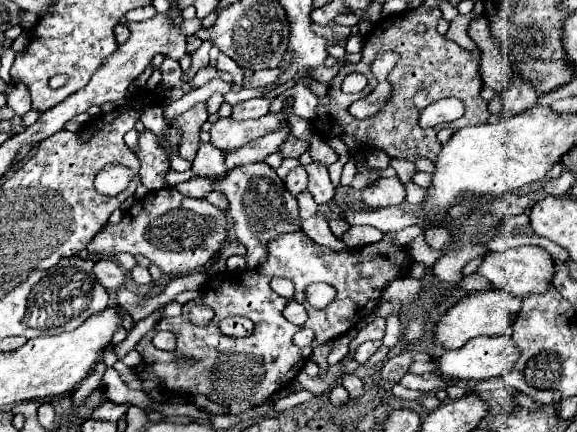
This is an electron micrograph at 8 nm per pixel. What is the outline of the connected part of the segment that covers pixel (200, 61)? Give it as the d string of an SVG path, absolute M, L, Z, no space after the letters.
M203 41L203 45L199 47L199 51L195 51L191 57L193 57L193 63L189 67L189 71L181 77L181 81L191 81L195 77L195 73L205 67L209 63L209 49L213 46L211 41Z

